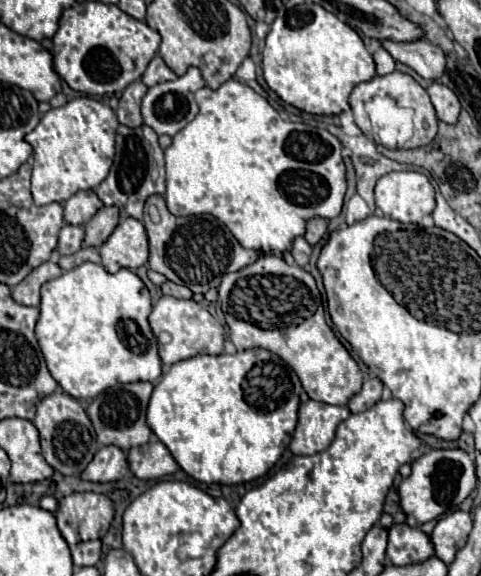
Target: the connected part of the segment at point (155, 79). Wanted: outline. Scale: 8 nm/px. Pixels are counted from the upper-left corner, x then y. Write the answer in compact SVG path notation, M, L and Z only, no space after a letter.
M156 55L156 57L150 61L148 69L146 69L144 75L142 75L142 83L148 85L148 87L152 87L152 85L156 85L156 83L162 83L162 81L172 81L172 79L176 79L174 71L168 69L168 65L162 61L160 55Z

